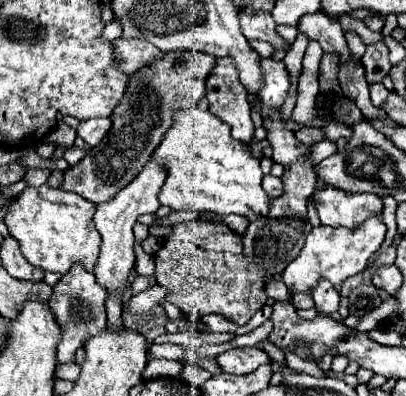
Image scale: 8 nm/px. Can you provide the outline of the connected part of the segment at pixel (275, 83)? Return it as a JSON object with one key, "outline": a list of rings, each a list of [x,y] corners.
{"outline":[[[262,58],[262,74],[264,74],[264,88],[260,90],[262,104],[280,108],[290,88],[288,72],[282,62],[274,62],[272,58]]]}

